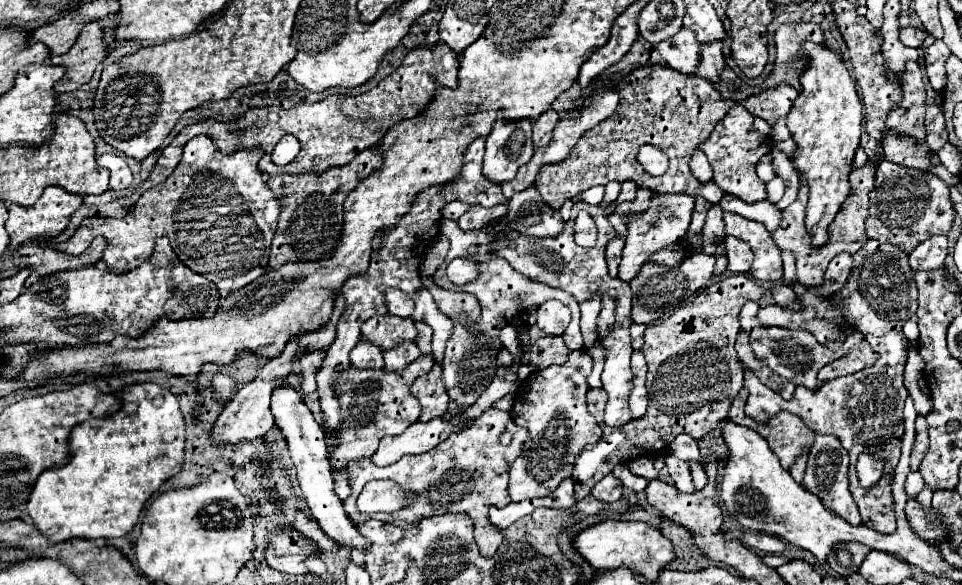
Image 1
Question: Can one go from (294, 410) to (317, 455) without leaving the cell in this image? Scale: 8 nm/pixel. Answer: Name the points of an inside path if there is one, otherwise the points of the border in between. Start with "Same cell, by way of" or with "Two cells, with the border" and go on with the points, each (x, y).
Same cell, by way of (310, 435), (315, 448)

